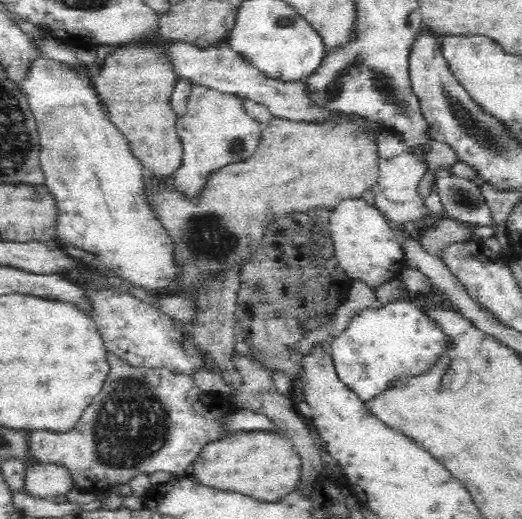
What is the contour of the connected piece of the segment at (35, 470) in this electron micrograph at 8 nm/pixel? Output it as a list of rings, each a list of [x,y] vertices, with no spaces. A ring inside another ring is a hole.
[[[31,462],[26,466],[25,491],[33,497],[53,498],[66,495],[73,487],[67,468],[53,463]]]

